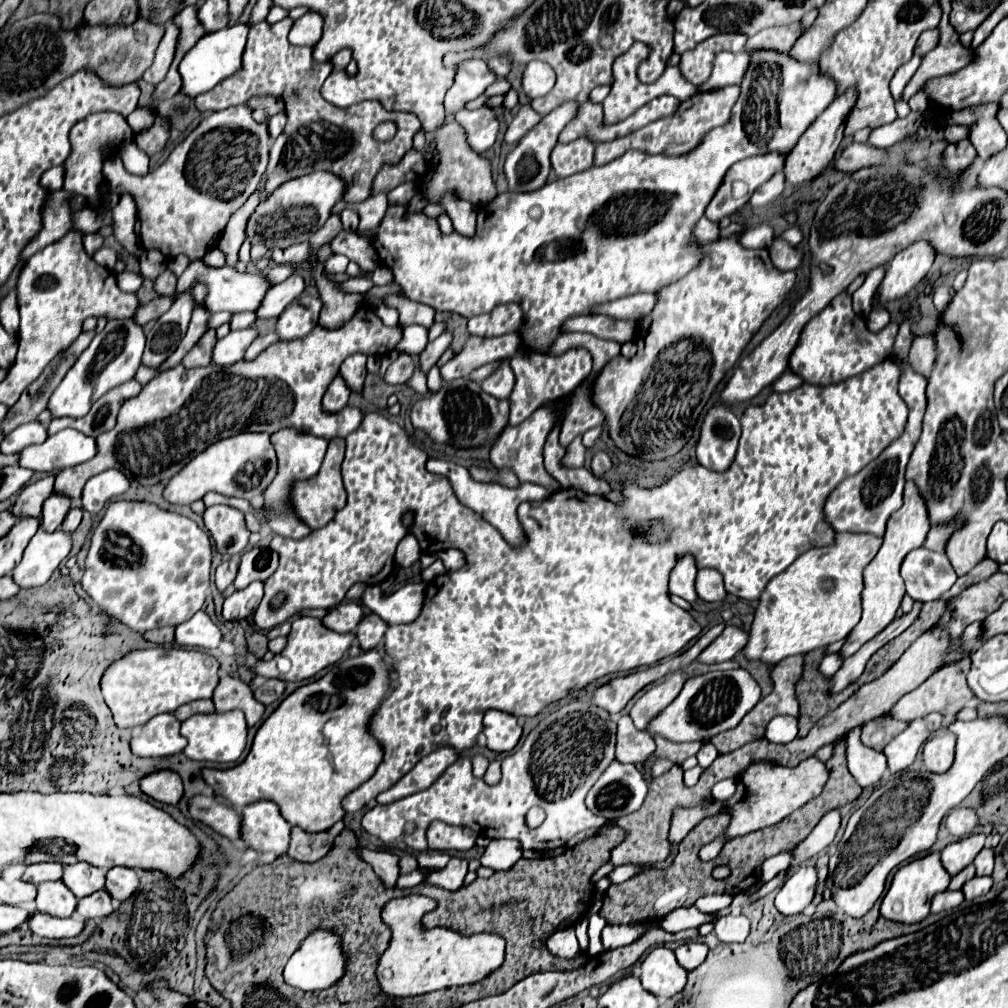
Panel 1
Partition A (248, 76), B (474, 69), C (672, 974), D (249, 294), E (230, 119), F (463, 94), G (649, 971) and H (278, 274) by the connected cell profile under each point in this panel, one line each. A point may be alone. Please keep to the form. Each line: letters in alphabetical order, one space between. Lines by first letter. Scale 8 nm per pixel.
A
B F
C G
D
E
H

